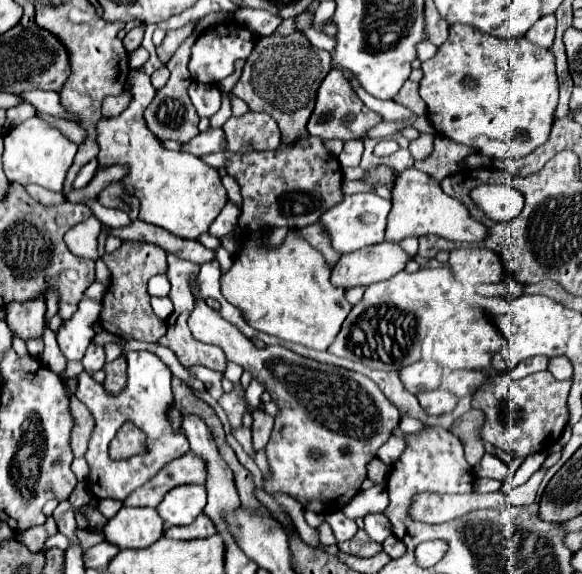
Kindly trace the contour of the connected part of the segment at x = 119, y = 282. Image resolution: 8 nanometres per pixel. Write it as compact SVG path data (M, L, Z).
M124 241L120 249L114 253L106 253L102 261L108 265L112 273L112 281L108 285L108 291L102 299L102 313L100 313L100 325L104 331L120 337L120 339L136 339L136 341L158 341L166 333L166 323L158 319L150 307L150 295L146 291L148 279L160 273L166 273L166 251L142 241Z

